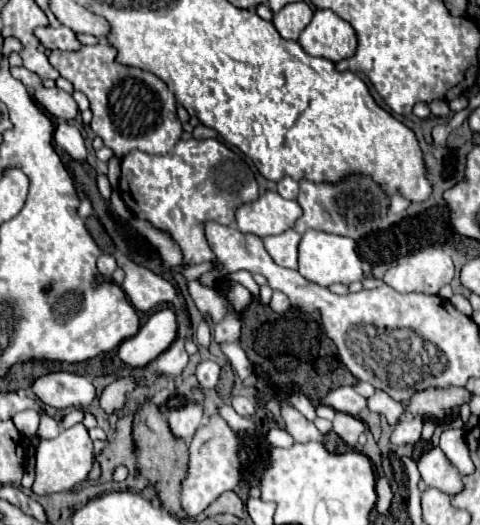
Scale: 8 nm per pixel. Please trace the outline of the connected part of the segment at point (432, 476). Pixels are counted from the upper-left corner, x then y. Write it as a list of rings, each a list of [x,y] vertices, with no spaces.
[[[439,446],[423,452],[417,458],[417,468],[421,472],[421,480],[427,486],[439,488],[445,494],[457,494],[463,488],[461,476],[455,466],[449,464],[447,456]]]

